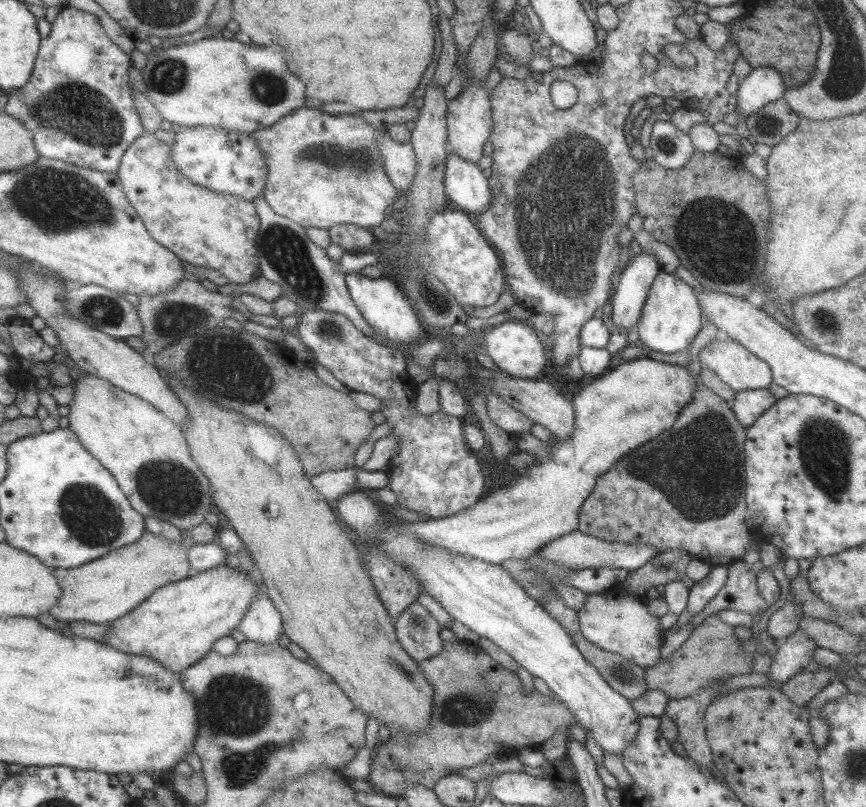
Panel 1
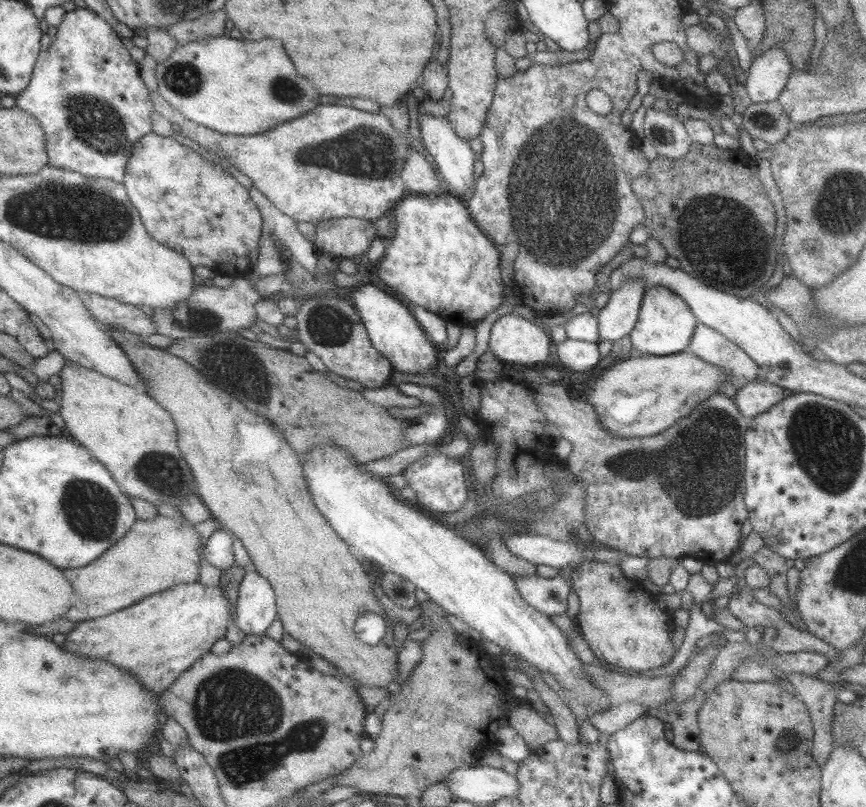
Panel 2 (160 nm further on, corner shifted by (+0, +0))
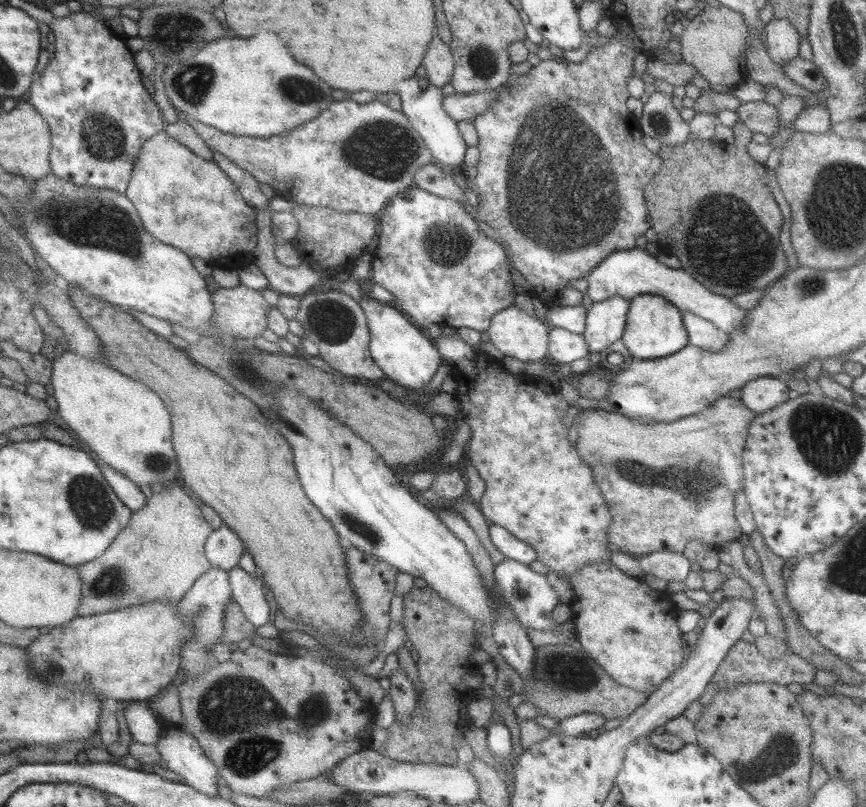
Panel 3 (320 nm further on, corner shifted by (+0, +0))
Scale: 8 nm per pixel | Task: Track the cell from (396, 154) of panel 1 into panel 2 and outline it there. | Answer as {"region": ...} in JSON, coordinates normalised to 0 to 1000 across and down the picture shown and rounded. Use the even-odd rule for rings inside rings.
{"region":[[[483,181],[469,191],[463,209],[469,235],[475,238],[508,240],[514,238],[513,228],[502,212],[500,202]]]}

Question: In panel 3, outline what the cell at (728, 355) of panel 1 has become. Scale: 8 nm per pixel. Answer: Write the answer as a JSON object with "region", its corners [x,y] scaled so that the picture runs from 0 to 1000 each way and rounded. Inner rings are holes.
{"region":[[[788,387],[786,397],[793,413],[793,428],[827,435],[839,424],[841,414],[837,410],[829,408],[822,399],[805,393],[805,389]]]}

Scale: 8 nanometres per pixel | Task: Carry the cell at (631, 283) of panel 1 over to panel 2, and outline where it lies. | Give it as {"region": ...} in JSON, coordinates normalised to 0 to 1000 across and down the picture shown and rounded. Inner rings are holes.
{"region":[[[729,346],[719,354],[708,359],[700,379],[689,389],[691,424],[699,421],[707,425],[718,416],[725,415],[736,397],[745,351],[740,346]]]}

